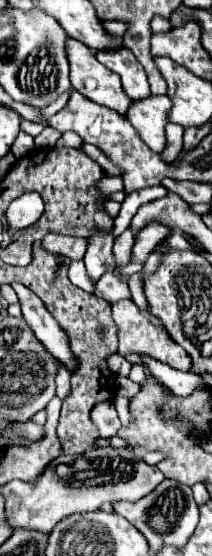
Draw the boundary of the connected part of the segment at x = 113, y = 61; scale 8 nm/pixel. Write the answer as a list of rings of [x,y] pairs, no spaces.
[[[128,48],[96,52],[96,56],[106,68],[110,68],[112,72],[116,72],[120,76],[122,88],[130,96],[130,100],[138,102],[138,100],[152,96],[144,68],[140,66],[140,62],[136,62],[134,54]]]

